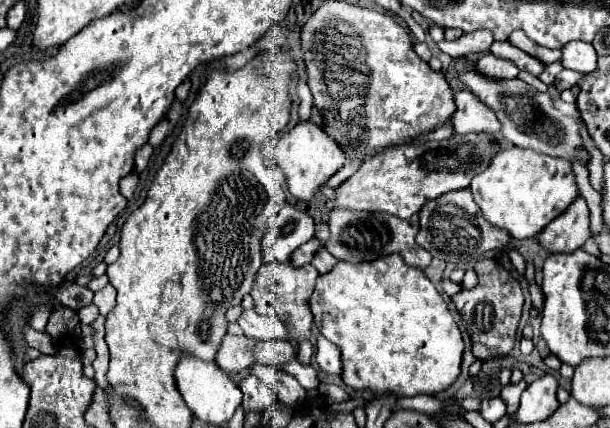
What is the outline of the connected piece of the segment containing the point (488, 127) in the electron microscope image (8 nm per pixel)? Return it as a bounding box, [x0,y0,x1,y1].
[451,90,501,134]

